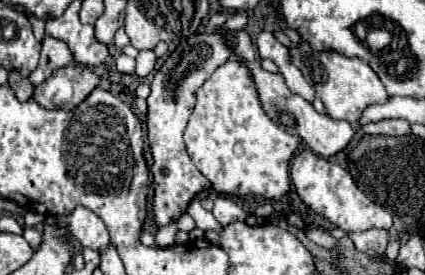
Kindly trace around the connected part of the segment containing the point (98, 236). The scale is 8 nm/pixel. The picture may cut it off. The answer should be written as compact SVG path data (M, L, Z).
M75 207L67 215L53 215L57 225L63 225L63 229L69 231L71 237L75 237L83 247L95 249L103 253L109 247L109 233L105 229L105 223L89 209Z

